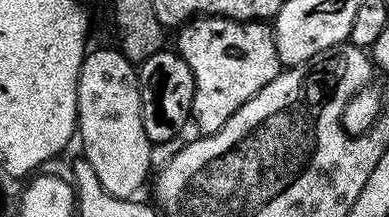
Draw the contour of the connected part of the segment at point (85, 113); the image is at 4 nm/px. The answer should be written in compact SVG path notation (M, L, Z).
M118 47L95 48L83 59L77 82L78 143L83 143L82 159L93 166L97 182L109 194L131 198L152 175L151 139L141 126L141 94L136 65L120 54Z

